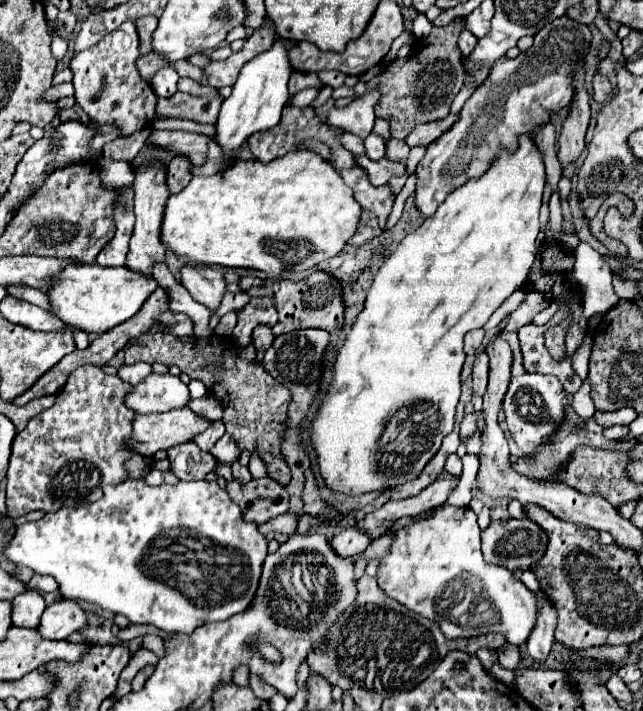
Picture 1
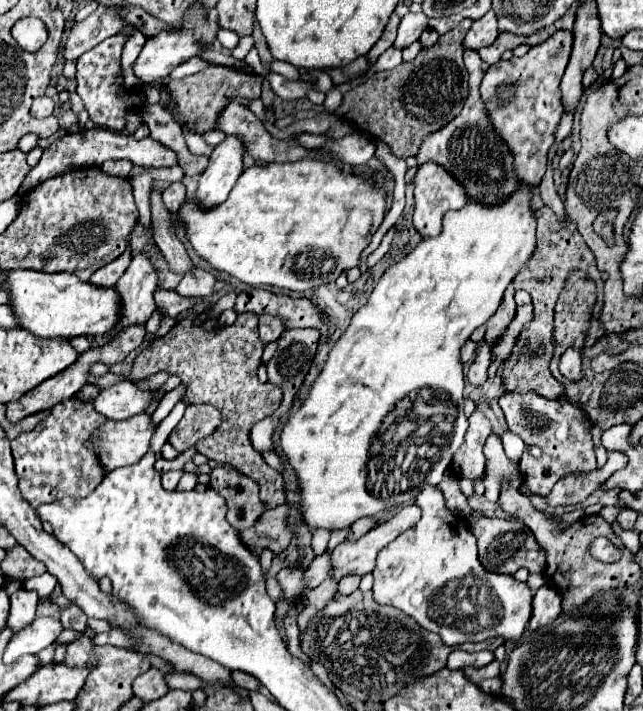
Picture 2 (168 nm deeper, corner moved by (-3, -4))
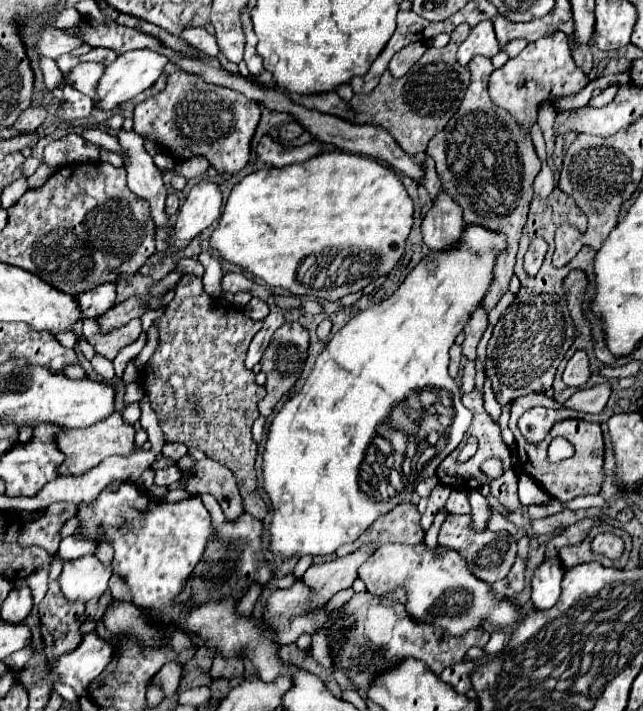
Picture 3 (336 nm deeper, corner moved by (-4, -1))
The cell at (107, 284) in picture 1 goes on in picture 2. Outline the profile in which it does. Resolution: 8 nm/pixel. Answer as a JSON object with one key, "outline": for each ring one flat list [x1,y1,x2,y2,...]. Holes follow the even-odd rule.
{"outline":[[11,270,7,288,11,292,11,306,17,312,21,326,41,338,107,334,115,330,123,312,123,302,117,294,117,288,81,282,75,274,69,272,47,274,37,270]]}

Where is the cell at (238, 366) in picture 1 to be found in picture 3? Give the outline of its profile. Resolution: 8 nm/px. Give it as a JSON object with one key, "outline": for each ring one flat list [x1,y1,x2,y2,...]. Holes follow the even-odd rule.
{"outline":[[184,275,176,287,176,295,172,303,166,307,164,315,154,321,158,329,158,349,148,359,144,369,140,371,140,383,148,393,150,405,160,419,160,427,164,431,166,443,184,443,186,447,196,447,206,453,206,457,226,465,234,471,244,513,250,513,256,519,264,519,266,505,258,495,256,487,256,469,254,459,258,455,256,441,250,435,252,423,258,417,258,401,266,395,264,387,258,387,254,381,254,373,244,367,246,349,252,337,262,329,262,321,252,321,244,311,222,307,222,301,206,295,202,287,202,279,196,275]]}

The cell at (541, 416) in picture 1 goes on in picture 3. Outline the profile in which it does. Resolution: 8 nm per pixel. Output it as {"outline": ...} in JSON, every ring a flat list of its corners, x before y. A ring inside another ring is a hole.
{"outline":[[534,393,534,395,524,395,522,399,516,399,512,403,512,413,510,413,510,429,516,435,516,451,518,451,518,457,522,461,524,471,544,485,544,490,546,489,546,493,550,497,554,497,554,499,558,499,562,503,566,503,566,501,570,501,570,499,574,499,578,495,598,495,600,487,604,483,604,475,606,475,604,473,604,437,602,437,600,423,586,423,586,421,576,421,576,419,566,419,566,421,556,423,542,443,532,445,532,443,524,441,524,437,518,428,518,419,520,419,522,413,536,407,536,405,552,407,552,409,560,407,554,399,546,397,544,393],[554,437,564,437,574,445,576,453,574,453,572,459,560,461,560,463,550,463,548,461,546,449,548,449,548,445,550,445,550,441]]}

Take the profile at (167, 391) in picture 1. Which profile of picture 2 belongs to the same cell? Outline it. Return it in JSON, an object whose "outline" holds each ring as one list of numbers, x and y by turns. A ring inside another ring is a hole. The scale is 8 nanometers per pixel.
{"outline":[[119,382,111,388,103,388,97,396,95,410,109,420,127,420,143,414,155,400,159,390,141,390,135,382]]}

